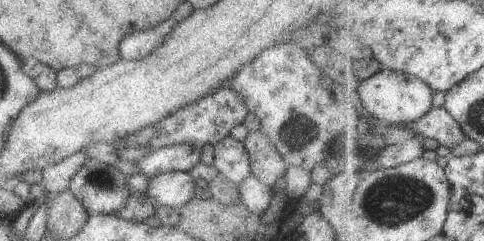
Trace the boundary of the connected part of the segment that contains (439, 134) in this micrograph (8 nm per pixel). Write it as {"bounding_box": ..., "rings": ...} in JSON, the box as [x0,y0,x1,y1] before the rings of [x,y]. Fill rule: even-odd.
{"bounding_box":[402,107,468,146],"rings":[[[434,107],[423,119],[413,123],[402,124],[403,127],[414,129],[422,138],[432,138],[442,145],[458,146],[468,139],[462,125],[444,107]]]}

